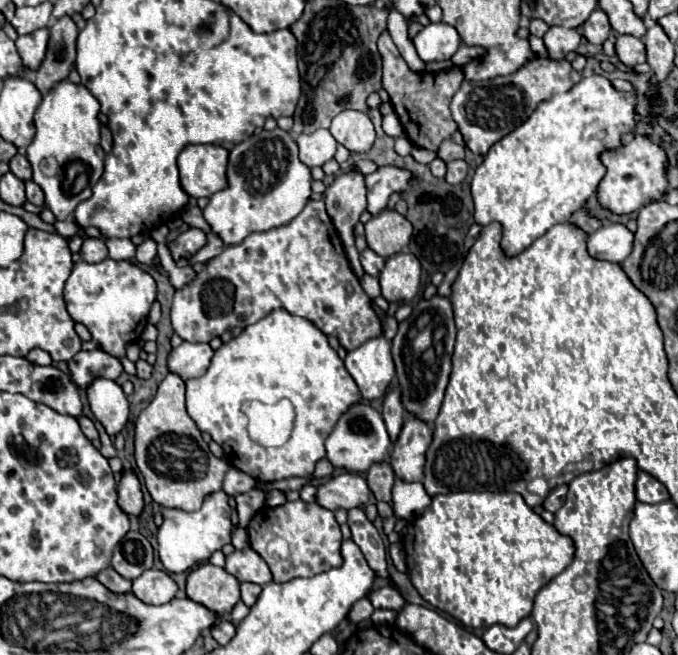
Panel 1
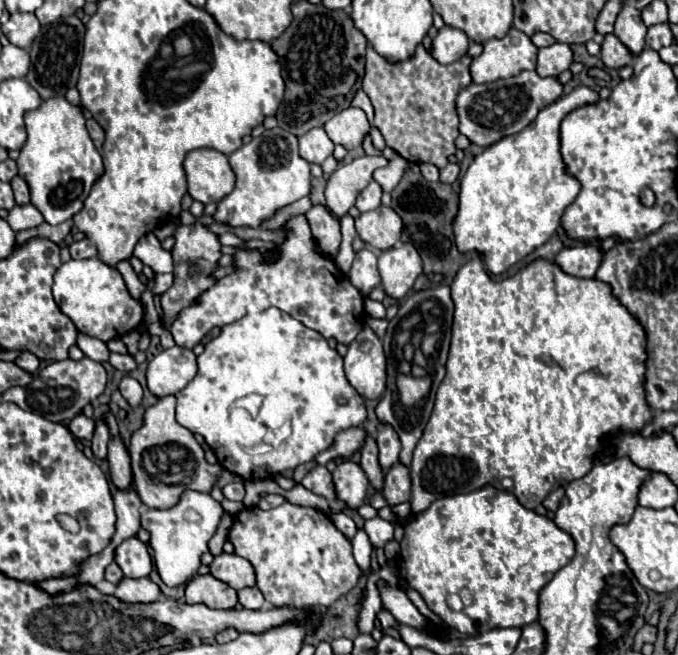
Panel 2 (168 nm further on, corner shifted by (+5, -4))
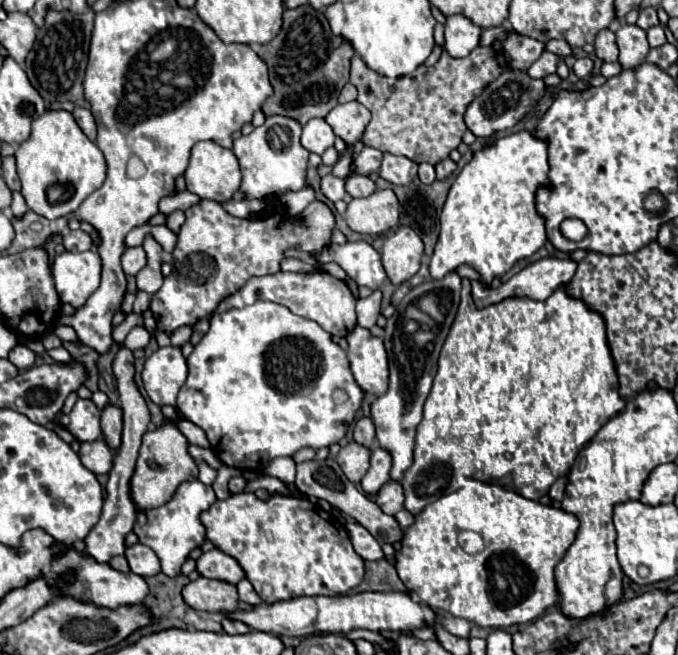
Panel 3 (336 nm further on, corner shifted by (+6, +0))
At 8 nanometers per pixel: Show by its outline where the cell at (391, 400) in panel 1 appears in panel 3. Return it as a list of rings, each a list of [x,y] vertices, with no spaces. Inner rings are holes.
[[[374,448],[372,458],[370,458],[370,468],[368,468],[366,476],[360,482],[362,490],[370,496],[376,494],[390,480],[390,466],[392,466],[390,454],[380,450],[380,448]]]

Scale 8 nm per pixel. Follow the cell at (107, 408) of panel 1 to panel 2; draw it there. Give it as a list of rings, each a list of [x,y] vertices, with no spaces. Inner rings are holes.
[[[97,422],[95,424],[95,434],[93,434],[93,440],[91,440],[91,448],[93,448],[93,454],[99,456],[99,458],[105,458],[107,456],[107,444],[111,440],[111,432],[107,428],[105,422]]]

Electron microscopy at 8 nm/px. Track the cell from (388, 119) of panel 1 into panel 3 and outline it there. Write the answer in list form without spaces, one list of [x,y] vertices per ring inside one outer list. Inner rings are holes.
[[[384,154],[382,166],[380,166],[380,176],[392,184],[410,184],[412,178],[416,176],[418,164],[408,160],[406,156],[394,156],[394,154]]]

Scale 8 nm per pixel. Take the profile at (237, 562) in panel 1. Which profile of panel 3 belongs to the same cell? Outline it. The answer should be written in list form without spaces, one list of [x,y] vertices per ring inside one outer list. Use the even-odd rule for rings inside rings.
[[[216,548],[210,552],[204,552],[196,560],[196,570],[204,578],[216,578],[216,580],[224,580],[230,584],[238,584],[244,578],[244,570],[240,568],[240,564],[232,556]]]

